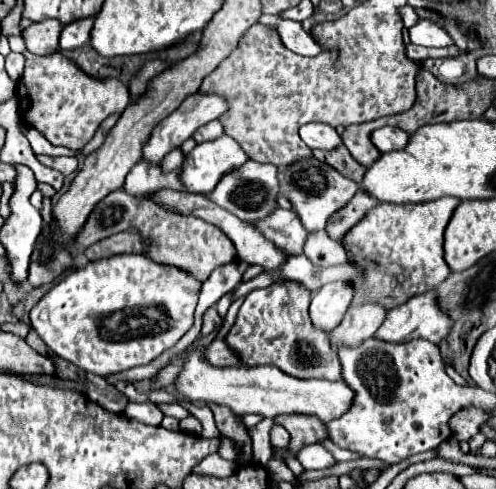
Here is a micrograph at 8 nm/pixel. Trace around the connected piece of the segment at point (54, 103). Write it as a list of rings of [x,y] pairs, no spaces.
[[[24,52],[24,58],[26,66],[16,90],[22,120],[38,128],[54,146],[66,146],[70,150],[84,148],[100,122],[114,112],[122,112],[130,102],[130,92],[118,80],[110,78],[98,82],[88,78],[88,74],[80,72],[74,62],[60,52],[50,56],[32,56]]]

